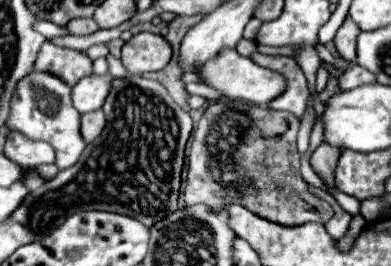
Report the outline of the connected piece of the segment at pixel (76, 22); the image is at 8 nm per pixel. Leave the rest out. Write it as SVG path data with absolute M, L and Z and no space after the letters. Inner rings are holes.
M74 18L68 22L68 28L72 34L90 34L98 30L98 24L92 18Z

